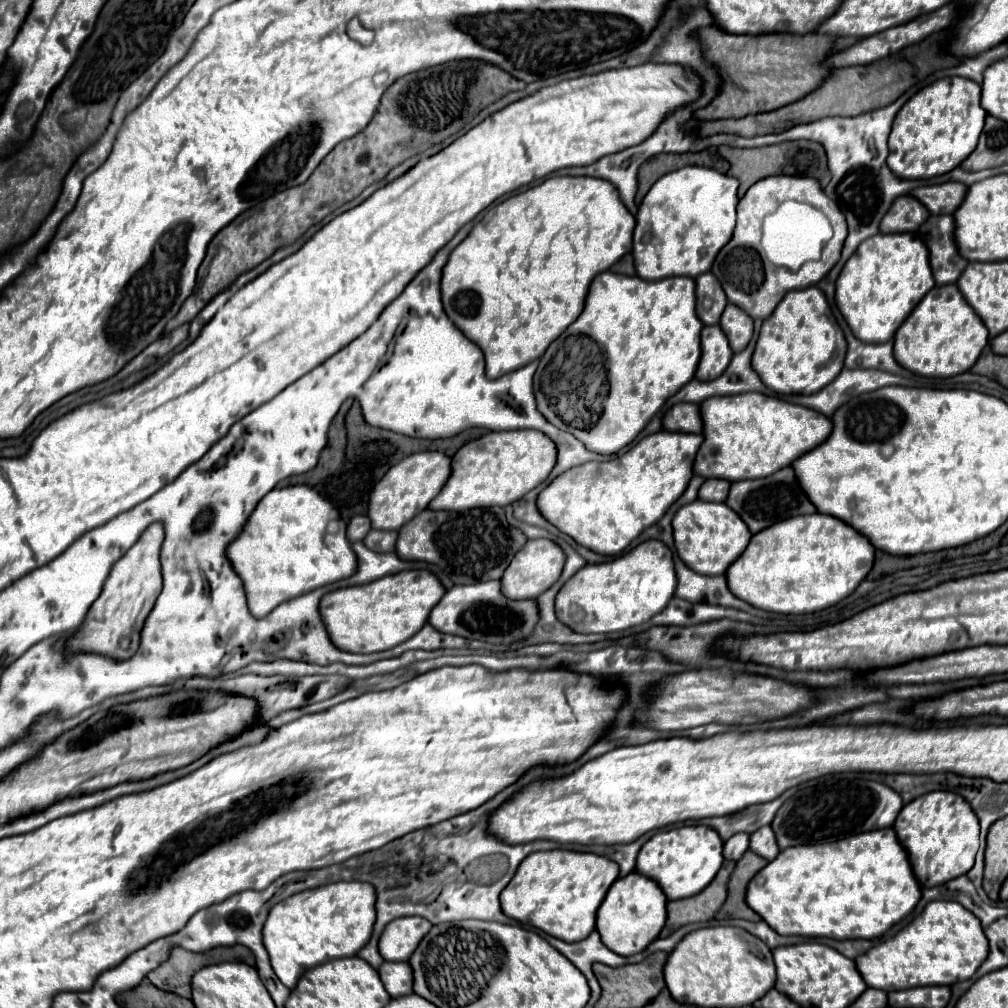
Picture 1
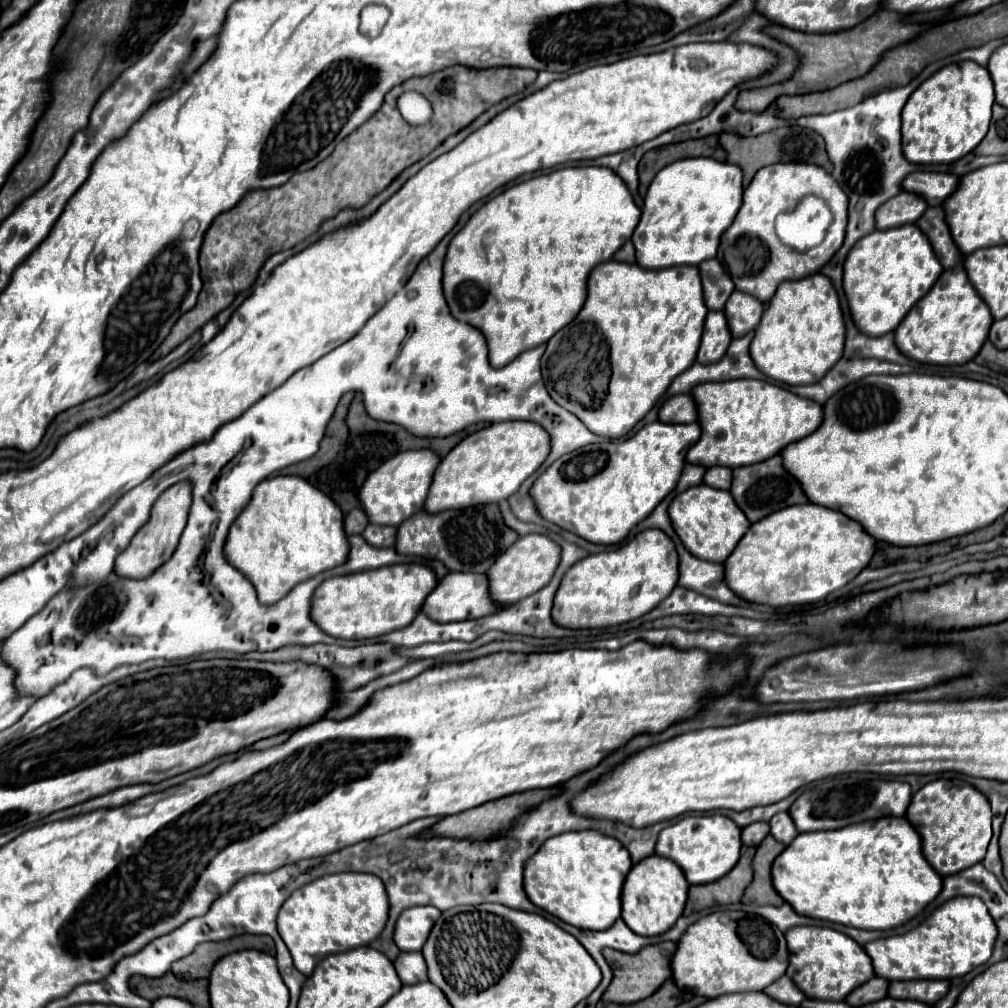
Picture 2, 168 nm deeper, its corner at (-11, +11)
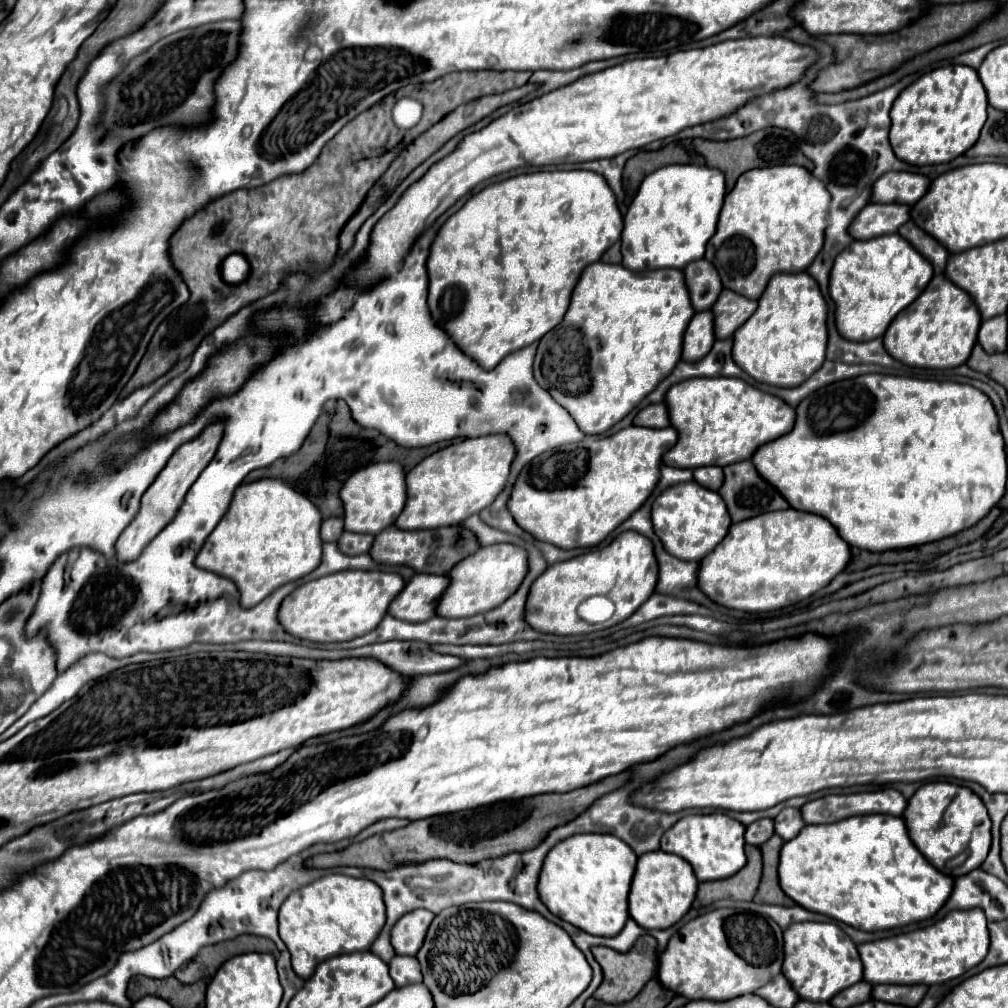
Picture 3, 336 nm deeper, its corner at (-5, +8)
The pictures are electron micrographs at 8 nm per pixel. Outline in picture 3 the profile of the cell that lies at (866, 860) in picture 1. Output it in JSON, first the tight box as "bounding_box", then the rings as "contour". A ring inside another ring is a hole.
{"bounding_box":[779,814,953,932],"contour":[[[869,814],[827,826],[805,826],[781,848],[779,884],[781,890],[805,910],[825,914],[865,932],[875,932],[931,918],[941,904],[945,904],[945,896],[949,896],[949,888],[953,888],[953,878],[937,872],[921,852],[917,852],[903,818],[879,818],[877,814]]]}

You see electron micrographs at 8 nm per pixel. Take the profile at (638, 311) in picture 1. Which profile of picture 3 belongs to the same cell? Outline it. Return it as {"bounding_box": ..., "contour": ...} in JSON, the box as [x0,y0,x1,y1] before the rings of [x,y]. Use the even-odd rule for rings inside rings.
{"bounding_box":[535,264,695,434],"contour":[[[589,264],[571,298],[563,322],[547,332],[535,356],[535,380],[561,404],[585,434],[603,434],[623,420],[655,386],[673,372],[681,360],[685,326],[695,310],[689,300],[683,270],[665,268],[653,272],[629,272],[621,264]]]}

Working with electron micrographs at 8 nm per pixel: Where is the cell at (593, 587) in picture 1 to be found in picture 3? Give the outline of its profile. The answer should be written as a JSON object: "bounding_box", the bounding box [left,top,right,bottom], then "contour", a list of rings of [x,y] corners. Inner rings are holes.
{"bounding_box":[527,532,659,636],"contour":[[[621,532],[611,544],[607,544],[601,550],[551,564],[537,578],[537,582],[533,582],[527,604],[527,620],[539,632],[559,634],[559,636],[605,630],[635,614],[637,608],[643,602],[647,602],[649,596],[655,592],[657,580],[659,580],[659,566],[655,560],[651,540],[639,532]],[[597,594],[603,594],[613,600],[615,614],[611,620],[603,624],[589,624],[579,616],[577,608],[583,600]]]}

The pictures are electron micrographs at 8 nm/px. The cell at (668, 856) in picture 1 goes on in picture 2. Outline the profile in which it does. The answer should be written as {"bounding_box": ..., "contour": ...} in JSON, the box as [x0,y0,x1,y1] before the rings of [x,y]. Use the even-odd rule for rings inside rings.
{"bounding_box":[655,815,741,885],"contour":[[[689,815],[659,833],[655,853],[681,865],[691,885],[711,883],[727,875],[739,861],[741,829],[725,815]]]}

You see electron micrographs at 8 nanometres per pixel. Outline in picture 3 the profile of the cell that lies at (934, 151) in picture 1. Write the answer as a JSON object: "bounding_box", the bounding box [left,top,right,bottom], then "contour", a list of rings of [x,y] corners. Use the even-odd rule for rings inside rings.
{"bounding_box":[891,66,987,166],"contour":[[[943,66],[907,86],[891,108],[891,146],[897,158],[913,166],[943,164],[967,152],[987,120],[987,92],[969,66]]]}

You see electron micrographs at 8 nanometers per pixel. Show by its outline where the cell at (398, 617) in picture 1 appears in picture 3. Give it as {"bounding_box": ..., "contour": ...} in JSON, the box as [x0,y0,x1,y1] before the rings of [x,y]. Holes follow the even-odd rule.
{"bounding_box":[279,570,405,642],"contour":[[[345,570],[339,574],[329,574],[325,578],[319,580],[311,580],[307,584],[301,584],[297,590],[293,590],[289,594],[289,598],[285,598],[285,602],[281,604],[281,612],[279,612],[279,620],[283,624],[283,628],[287,628],[289,634],[301,638],[301,640],[311,640],[311,642],[347,642],[353,638],[359,638],[363,634],[369,634],[371,630],[375,630],[383,616],[387,614],[391,602],[403,592],[405,588],[405,580],[403,576],[395,574],[395,572],[379,572],[379,570]]]}

